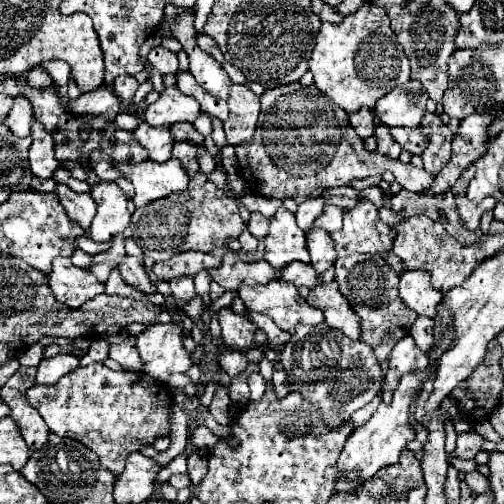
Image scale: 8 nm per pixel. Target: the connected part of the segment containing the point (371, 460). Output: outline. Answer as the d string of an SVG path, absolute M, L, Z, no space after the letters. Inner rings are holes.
M430 367L428 371L420 371L420 375L404 375L404 379L400 381L400 387L394 391L394 399L392 399L392 405L390 407L378 407L378 411L364 423L360 425L358 429L354 429L354 433L348 437L346 445L344 445L344 451L336 463L336 469L338 469L338 481L336 481L336 493L344 493L344 491L352 491L356 489L362 481L374 477L374 473L382 467L388 467L388 465L394 465L398 463L398 457L400 457L400 451L404 449L404 445L408 441L414 439L414 429L410 429L406 425L408 421L408 415L410 415L410 403L414 399L414 395L420 391L420 387L424 385L424 381L432 375ZM356 471L358 473L358 479L356 481L348 481L346 475Z

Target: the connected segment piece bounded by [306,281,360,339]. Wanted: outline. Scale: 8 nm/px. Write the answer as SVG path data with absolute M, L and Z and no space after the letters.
M336 281L316 285L314 289L310 289L306 301L324 313L326 323L330 327L340 329L344 335L352 339L360 339L360 317L354 313L350 303L340 293Z

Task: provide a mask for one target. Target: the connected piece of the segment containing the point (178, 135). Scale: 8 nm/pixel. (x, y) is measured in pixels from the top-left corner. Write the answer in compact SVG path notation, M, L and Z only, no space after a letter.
M174 123L170 127L172 135L176 141L190 141L194 145L202 145L204 143L204 135L200 135L192 123Z

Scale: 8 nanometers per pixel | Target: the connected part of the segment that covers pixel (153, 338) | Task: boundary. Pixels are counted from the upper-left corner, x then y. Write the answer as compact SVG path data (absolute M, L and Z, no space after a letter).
M176 323L150 325L142 335L136 335L136 347L144 363L142 371L160 381L172 373L186 373L192 365L184 349L184 331Z

